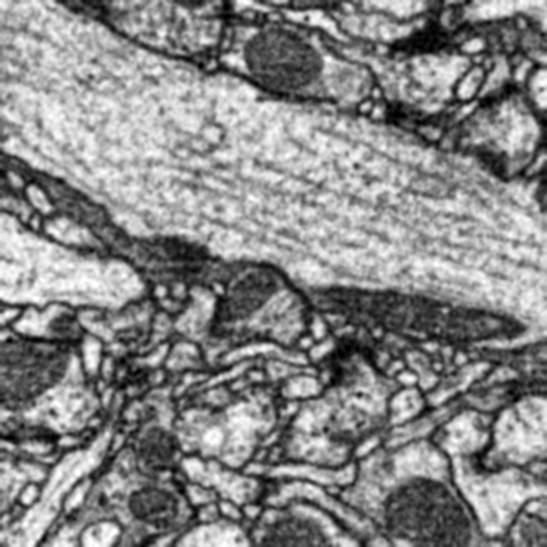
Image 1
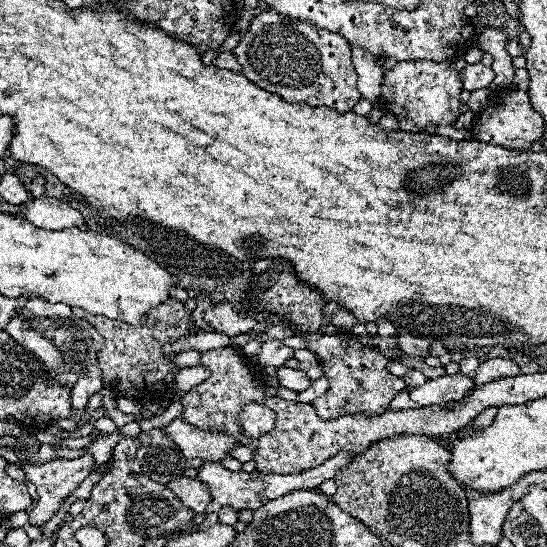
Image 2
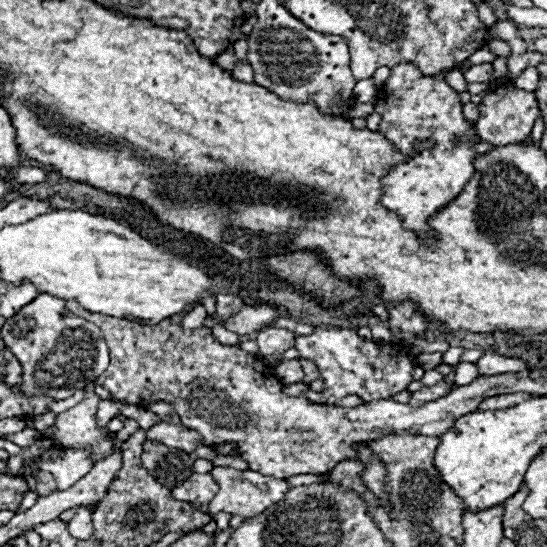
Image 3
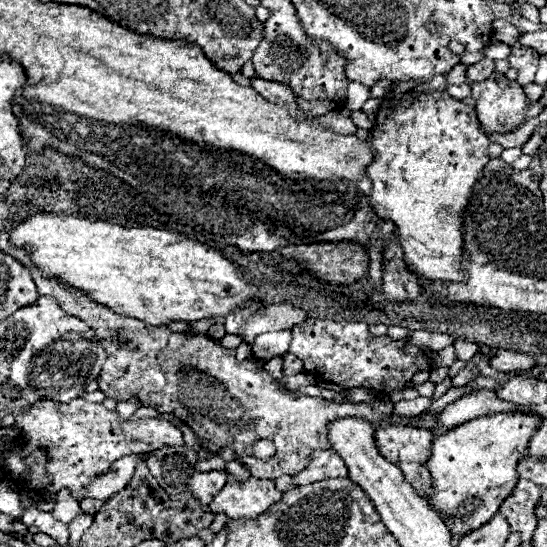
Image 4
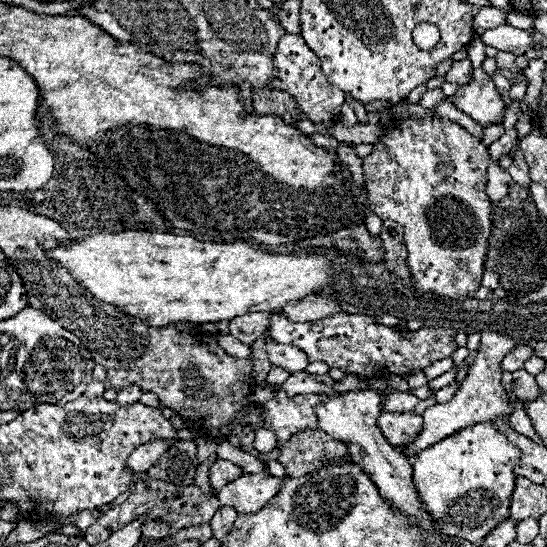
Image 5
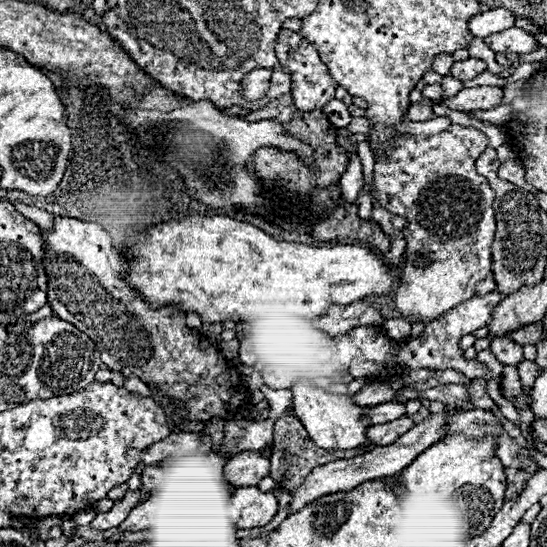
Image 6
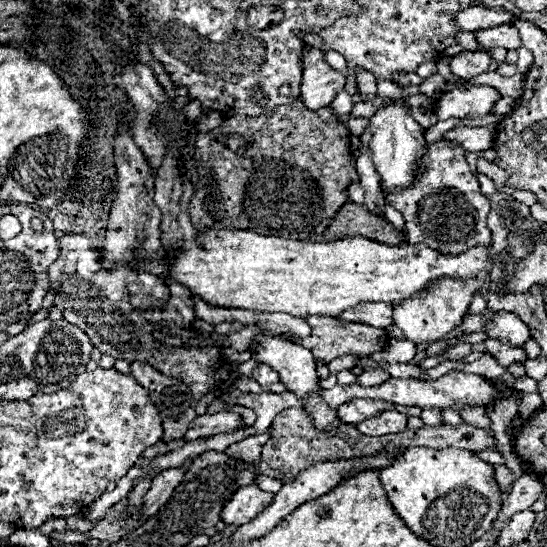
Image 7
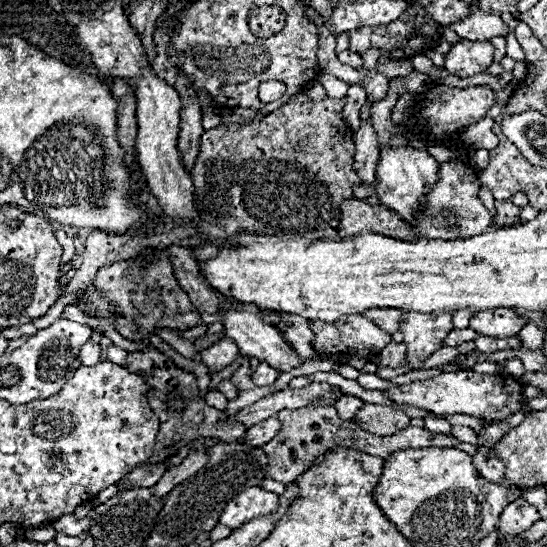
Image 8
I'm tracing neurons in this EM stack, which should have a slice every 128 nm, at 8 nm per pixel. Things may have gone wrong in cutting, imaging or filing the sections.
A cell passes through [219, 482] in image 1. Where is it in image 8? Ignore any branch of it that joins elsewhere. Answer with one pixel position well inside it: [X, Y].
[250, 504]

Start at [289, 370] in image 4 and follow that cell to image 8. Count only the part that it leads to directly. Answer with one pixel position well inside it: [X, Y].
[266, 376]

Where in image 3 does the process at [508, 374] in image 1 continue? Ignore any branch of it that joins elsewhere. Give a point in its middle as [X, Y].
[489, 364]

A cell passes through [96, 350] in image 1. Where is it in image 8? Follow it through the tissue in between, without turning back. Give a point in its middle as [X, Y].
[26, 465]

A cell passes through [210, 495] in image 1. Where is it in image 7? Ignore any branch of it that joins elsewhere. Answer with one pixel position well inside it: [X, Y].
[249, 451]

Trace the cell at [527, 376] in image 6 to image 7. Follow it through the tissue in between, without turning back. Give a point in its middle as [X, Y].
[536, 369]

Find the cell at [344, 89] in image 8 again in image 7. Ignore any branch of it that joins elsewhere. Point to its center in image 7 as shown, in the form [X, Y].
[342, 107]

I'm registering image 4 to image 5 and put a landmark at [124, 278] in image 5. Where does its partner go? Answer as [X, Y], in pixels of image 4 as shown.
[130, 273]

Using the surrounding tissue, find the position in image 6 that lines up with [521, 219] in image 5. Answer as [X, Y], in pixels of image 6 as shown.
[522, 200]

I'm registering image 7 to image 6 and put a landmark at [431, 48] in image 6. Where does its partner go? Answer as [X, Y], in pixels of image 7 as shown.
[434, 47]

